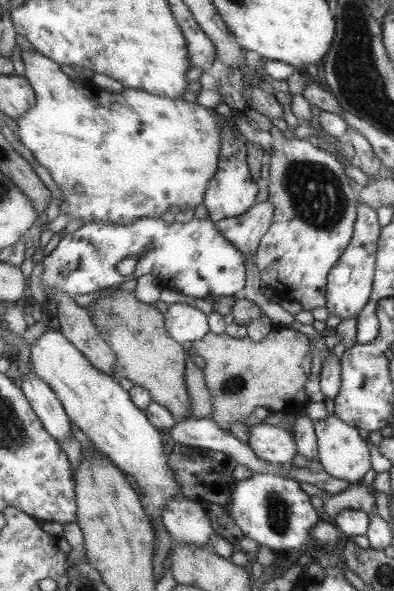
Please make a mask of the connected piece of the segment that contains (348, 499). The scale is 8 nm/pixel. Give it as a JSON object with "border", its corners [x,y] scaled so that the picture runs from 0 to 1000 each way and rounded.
{"border":[[[921,814],[888,817],[888,826],[881,826],[873,832],[863,836],[850,836],[838,839],[825,832],[805,827],[805,822],[784,819],[784,816],[764,816],[764,827],[782,839],[810,841],[820,846],[822,870],[827,878],[840,882],[845,876],[860,871],[865,863],[919,863],[934,871],[944,868],[957,868],[954,844],[949,843],[942,829],[929,822],[939,822],[949,827],[947,819],[929,821]]]}

